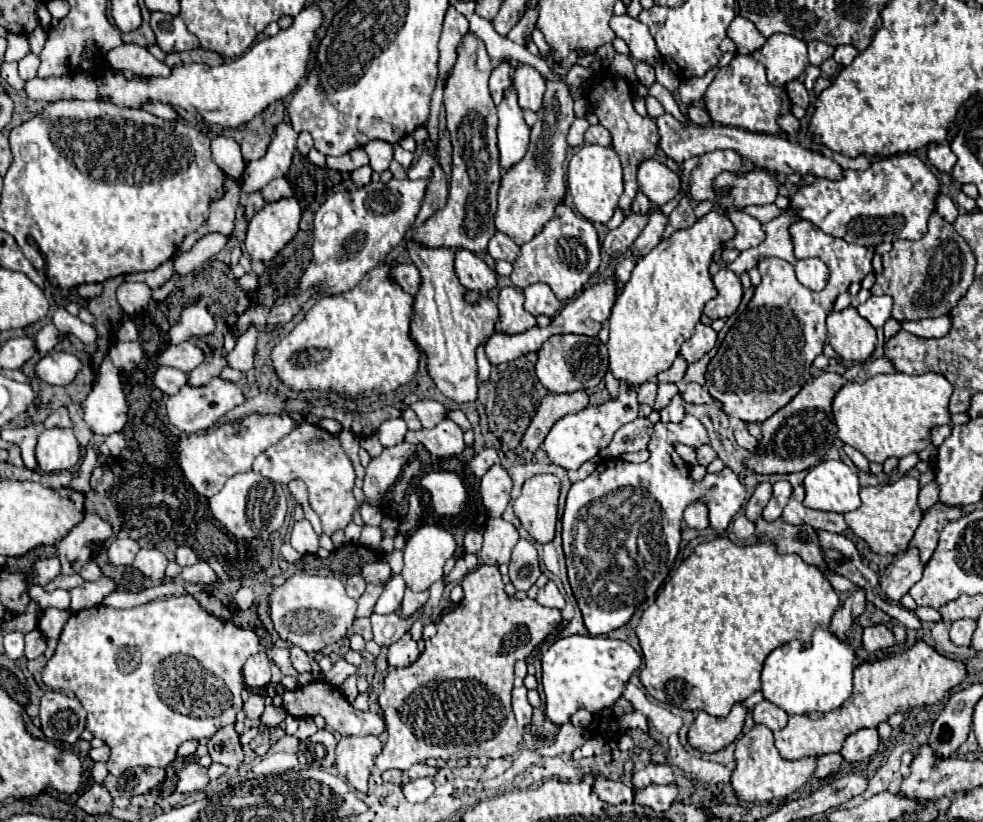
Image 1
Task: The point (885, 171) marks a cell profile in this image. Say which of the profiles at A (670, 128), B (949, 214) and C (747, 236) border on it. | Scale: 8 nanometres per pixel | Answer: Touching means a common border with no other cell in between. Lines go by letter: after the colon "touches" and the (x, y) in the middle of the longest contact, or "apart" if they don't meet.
A: touches (831, 177)
B: touches (935, 201)
C: touches (751, 216)

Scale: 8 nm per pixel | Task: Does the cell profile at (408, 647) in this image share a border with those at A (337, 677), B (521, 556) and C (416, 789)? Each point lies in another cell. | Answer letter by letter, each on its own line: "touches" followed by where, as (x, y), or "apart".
A: apart
B: apart
C: apart

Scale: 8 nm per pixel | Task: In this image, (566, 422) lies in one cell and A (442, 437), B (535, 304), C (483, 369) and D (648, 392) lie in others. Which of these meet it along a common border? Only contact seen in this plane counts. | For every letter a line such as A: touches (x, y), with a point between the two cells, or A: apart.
A: apart
B: apart
C: apart
D: touches (637, 397)

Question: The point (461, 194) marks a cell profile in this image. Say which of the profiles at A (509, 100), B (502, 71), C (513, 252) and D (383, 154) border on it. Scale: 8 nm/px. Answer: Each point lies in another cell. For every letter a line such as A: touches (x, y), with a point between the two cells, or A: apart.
A: touches (497, 139)
B: touches (488, 87)
C: touches (488, 243)
D: apart

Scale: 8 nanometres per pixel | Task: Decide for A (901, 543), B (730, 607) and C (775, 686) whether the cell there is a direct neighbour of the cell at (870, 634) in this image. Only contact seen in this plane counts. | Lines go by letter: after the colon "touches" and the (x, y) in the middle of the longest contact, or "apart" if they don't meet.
A: apart
B: apart
C: touches (855, 656)

